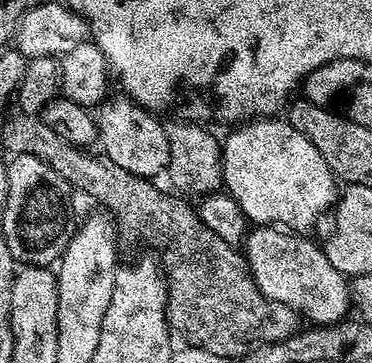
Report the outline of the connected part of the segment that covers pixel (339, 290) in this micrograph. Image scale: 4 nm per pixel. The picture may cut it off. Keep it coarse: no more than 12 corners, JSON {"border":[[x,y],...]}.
{"border":[[254,226],[256,286],[318,326],[347,319],[352,288],[311,237]]}

